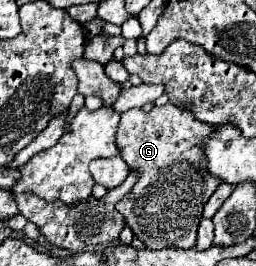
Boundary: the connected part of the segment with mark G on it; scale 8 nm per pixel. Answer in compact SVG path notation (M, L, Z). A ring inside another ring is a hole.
M171 103L153 107L147 113L143 109L121 113L115 143L119 155L139 173L139 179L129 195L117 203L117 211L125 217L125 223L135 237L149 249L191 249L195 245L203 205L221 183L221 179L207 169L203 149L205 139L213 133L213 125L195 119L191 111L179 109Z

